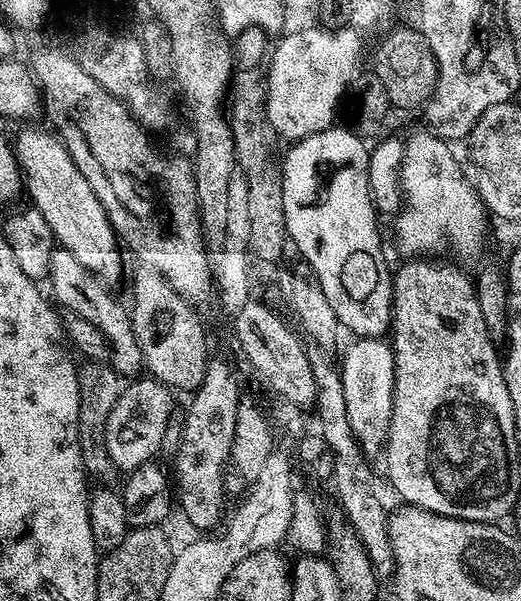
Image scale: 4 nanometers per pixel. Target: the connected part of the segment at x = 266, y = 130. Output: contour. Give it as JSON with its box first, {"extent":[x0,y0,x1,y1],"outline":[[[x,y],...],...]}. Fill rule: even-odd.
{"extent":[227,26,283,234],"outline":[[[252,26],[245,29],[233,42],[234,59],[238,68],[234,73],[227,100],[227,117],[234,144],[234,167],[245,184],[245,226],[255,228],[257,234],[275,234],[277,218],[283,216],[283,188],[280,161],[275,158],[279,136],[265,110],[266,85],[256,69],[264,63],[269,48],[265,31]]]}

